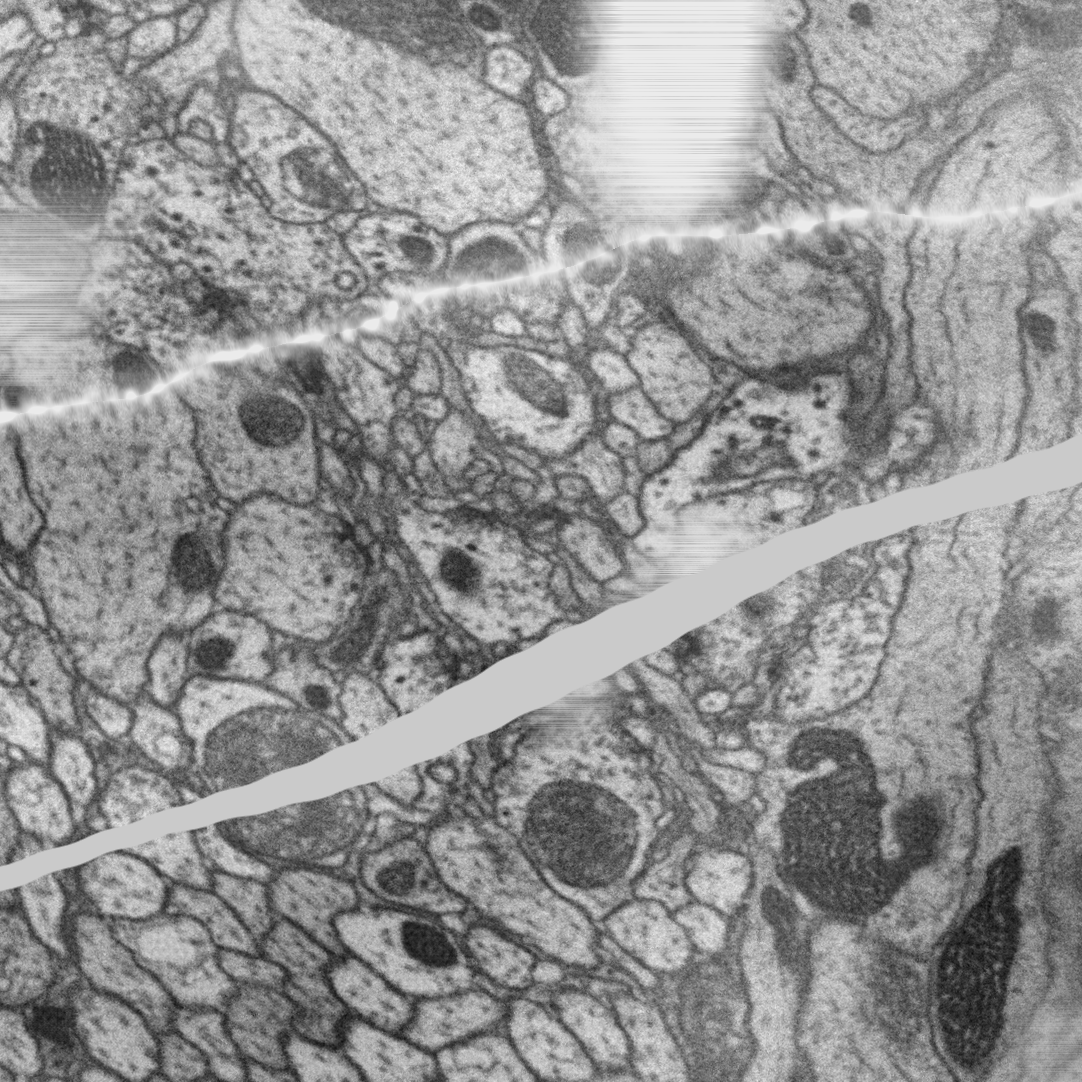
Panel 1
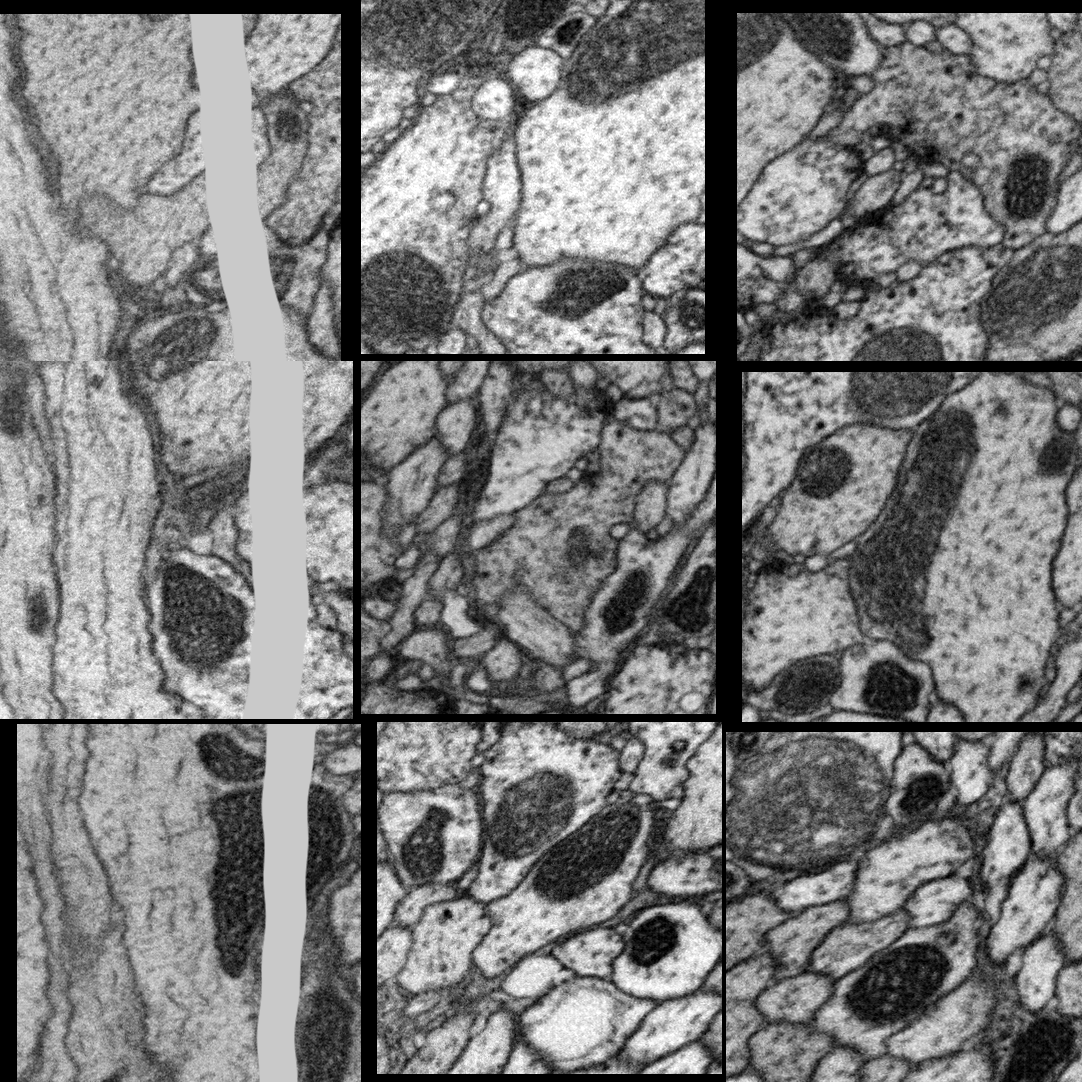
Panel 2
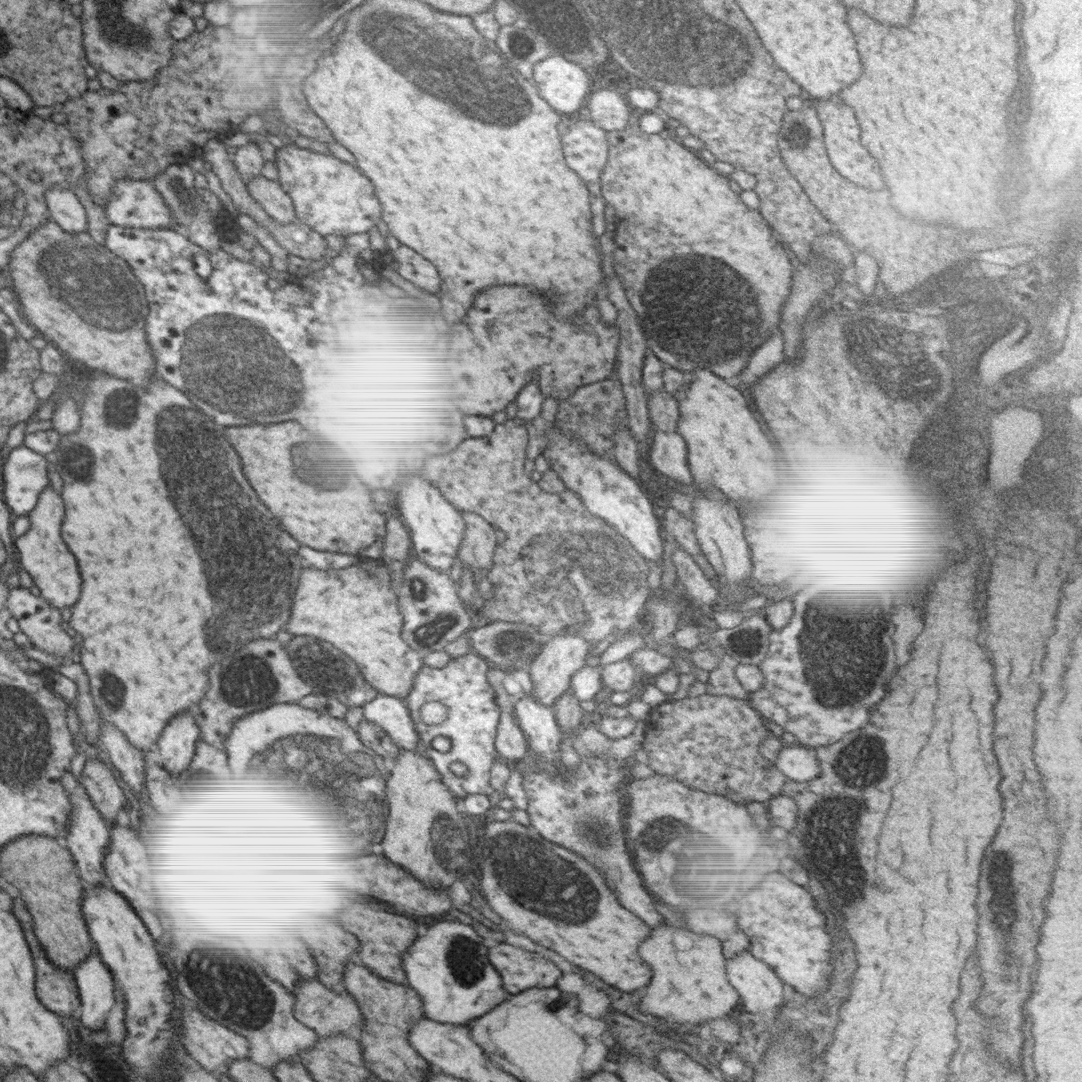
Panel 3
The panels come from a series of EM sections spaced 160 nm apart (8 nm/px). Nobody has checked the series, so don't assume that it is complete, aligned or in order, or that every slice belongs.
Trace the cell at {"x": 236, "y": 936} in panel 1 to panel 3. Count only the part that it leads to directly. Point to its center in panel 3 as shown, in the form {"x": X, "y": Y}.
{"x": 285, "y": 957}

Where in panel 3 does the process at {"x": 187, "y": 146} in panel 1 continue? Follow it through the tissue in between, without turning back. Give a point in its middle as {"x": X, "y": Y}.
{"x": 270, "y": 195}

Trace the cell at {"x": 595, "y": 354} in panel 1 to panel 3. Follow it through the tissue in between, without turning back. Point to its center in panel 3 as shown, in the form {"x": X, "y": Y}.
{"x": 669, "y": 452}

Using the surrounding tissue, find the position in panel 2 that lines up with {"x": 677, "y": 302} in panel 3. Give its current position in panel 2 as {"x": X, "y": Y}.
{"x": 413, "y": 294}

